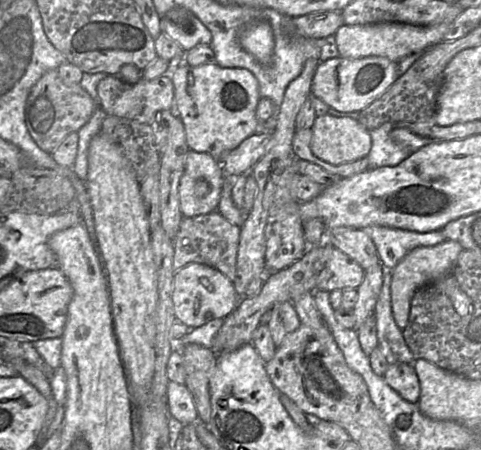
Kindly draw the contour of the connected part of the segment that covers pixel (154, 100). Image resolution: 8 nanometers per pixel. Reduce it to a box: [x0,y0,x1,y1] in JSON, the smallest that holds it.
[97,75,174,124]

